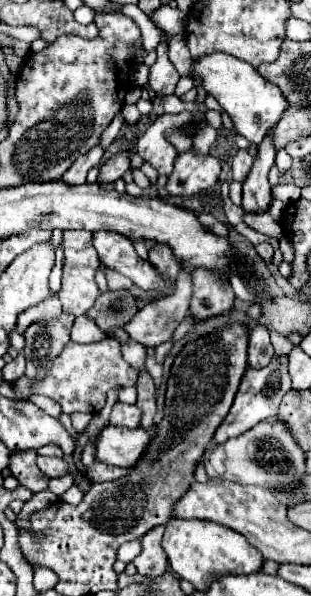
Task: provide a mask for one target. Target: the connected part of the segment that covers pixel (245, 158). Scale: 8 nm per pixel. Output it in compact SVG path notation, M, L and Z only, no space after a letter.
M238 151L236 157L232 159L232 173L234 173L234 181L244 181L248 171L252 167L252 157L248 151Z

